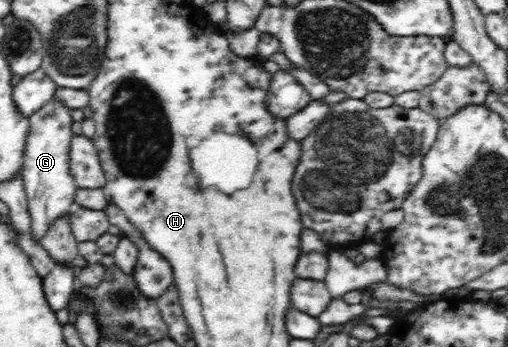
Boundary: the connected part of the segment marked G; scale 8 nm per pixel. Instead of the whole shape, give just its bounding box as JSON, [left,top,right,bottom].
[20,94,77,243]

